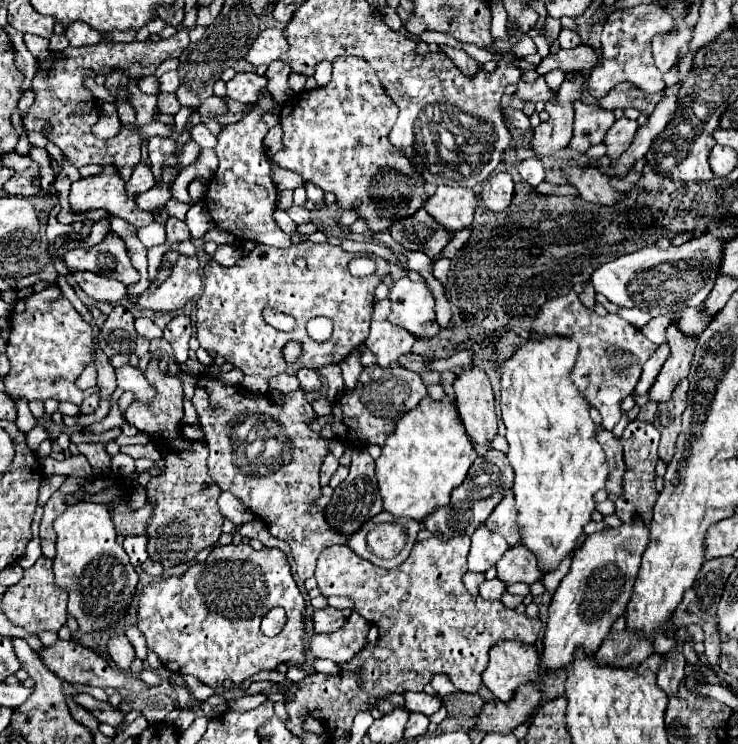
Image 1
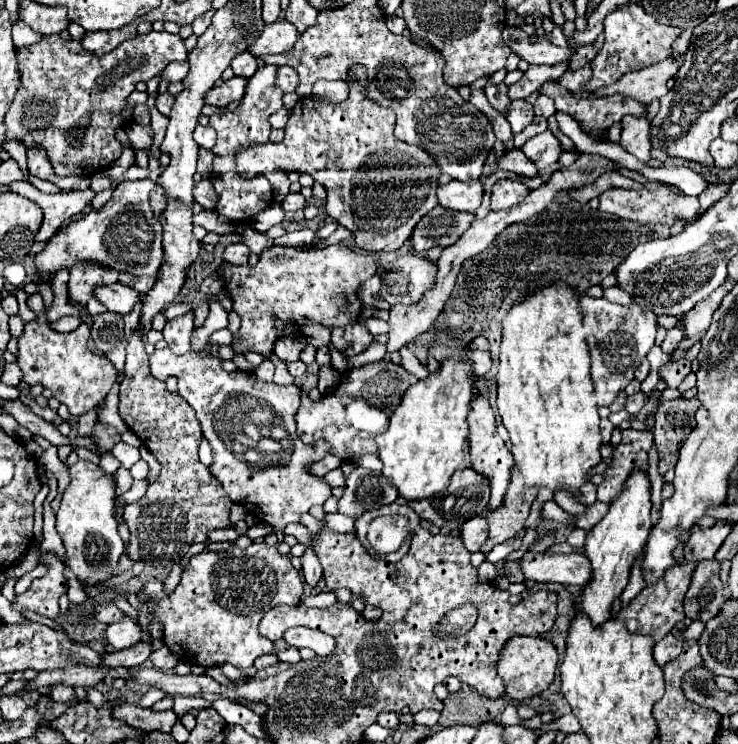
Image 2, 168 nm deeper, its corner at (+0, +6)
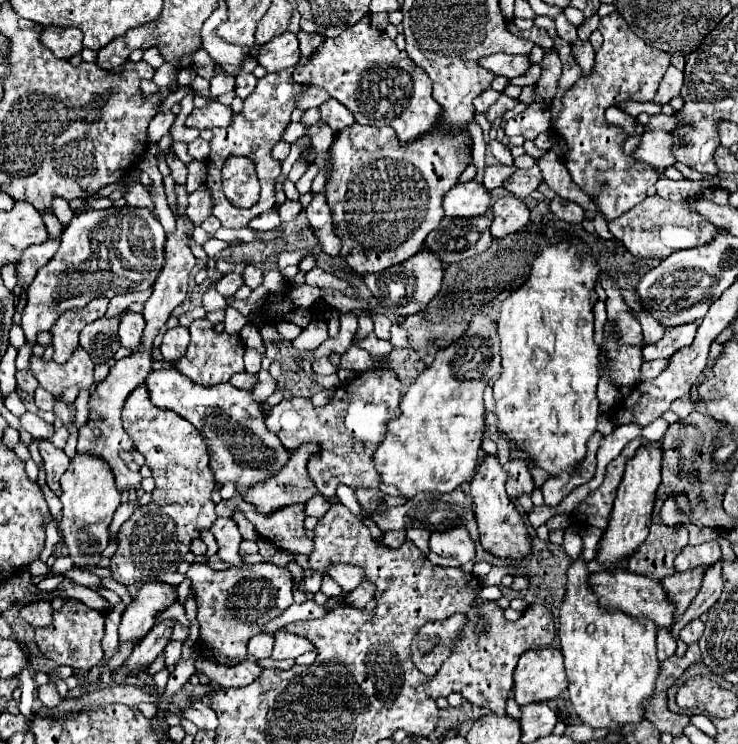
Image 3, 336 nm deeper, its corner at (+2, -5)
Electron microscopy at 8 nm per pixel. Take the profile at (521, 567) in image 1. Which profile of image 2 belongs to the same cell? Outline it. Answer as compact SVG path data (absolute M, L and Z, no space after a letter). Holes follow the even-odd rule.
M527 550L519 558L519 568L527 580L559 582L559 584L587 584L591 578L591 564L583 554L555 554Z

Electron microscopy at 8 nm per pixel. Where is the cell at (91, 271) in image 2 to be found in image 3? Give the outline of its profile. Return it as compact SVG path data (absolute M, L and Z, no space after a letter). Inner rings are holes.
M101 297L83 309L65 311L65 315L61 315L61 319L57 319L57 323L51 329L55 363L65 363L73 355L73 351L79 347L79 331L87 323L93 323L95 319L103 317L107 311L107 305L109 305L109 299Z

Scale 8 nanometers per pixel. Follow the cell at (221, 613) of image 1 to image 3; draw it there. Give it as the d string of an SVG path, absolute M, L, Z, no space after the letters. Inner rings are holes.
M195 563L189 567L187 577L193 581L191 589L197 599L201 643L213 653L215 661L229 657L241 663L247 655L247 641L293 603L289 569L271 563L231 567L227 571L213 571L205 563Z

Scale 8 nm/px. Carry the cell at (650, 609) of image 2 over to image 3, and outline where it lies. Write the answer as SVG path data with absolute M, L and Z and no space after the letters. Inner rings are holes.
M695 567L689 569L685 573L675 573L671 577L665 577L661 583L669 595L669 599L675 603L677 611L675 611L675 621L679 619L679 615L685 613L685 609L691 605L693 597L699 593L701 589L701 581L705 575L707 567Z

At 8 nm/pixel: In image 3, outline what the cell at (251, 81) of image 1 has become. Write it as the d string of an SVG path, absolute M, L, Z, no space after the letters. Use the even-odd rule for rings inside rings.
M211 101L203 109L193 109L191 115L185 121L185 127L195 127L195 129L213 129L213 127L227 127L231 123L233 111L231 107L221 105L219 101Z

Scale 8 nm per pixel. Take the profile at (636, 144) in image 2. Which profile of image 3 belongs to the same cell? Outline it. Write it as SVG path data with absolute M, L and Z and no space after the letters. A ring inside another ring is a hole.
M651 131L651 133L643 133L643 141L633 157L637 157L643 163L655 165L657 169L667 169L677 163L671 149L683 145L685 141L681 137L675 137L665 131Z

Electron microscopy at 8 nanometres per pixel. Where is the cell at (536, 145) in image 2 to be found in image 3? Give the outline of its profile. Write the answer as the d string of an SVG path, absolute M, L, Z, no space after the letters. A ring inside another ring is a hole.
M535 165L535 167L531 167L531 169L519 169L519 171L515 171L505 183L503 183L503 187L511 193L511 195L515 195L517 199L525 199L527 195L531 195L535 189L537 189L537 185L543 181L543 177L541 177L541 171L539 171L539 167Z

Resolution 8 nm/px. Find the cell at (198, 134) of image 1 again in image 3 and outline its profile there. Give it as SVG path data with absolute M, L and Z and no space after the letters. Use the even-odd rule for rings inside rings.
M197 137L195 141L189 143L189 155L197 161L205 161L207 155L209 155L209 143L203 141L201 137Z

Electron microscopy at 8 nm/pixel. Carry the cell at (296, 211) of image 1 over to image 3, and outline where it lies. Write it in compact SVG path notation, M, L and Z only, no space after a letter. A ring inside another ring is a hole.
M285 201L281 207L279 207L279 217L281 217L281 221L283 223L287 223L287 221L293 221L299 213L301 213L301 203L299 201Z

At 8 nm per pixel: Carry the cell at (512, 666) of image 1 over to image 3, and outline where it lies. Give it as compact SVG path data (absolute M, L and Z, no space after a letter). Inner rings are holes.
M559 647L525 651L515 669L513 695L517 705L549 701L567 689L569 681Z

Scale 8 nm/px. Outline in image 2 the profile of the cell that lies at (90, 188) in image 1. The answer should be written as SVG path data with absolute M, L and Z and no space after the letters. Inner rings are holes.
M13 182L9 186L11 192L17 192L29 200L33 200L41 210L43 210L43 224L37 232L37 240L49 240L63 224L67 224L71 218L75 218L77 214L81 214L85 210L85 206L95 198L95 190L87 188L87 190L71 190L71 192L57 192L57 194L43 194L39 192L35 186L31 186L29 182Z

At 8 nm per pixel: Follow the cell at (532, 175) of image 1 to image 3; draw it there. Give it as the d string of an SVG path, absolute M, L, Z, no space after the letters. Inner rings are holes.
M505 165L485 167L485 173L483 173L483 185L485 185L489 191L501 187L501 183L503 183L505 179L509 179L509 175L513 173L513 169L517 169L517 167L505 167Z

